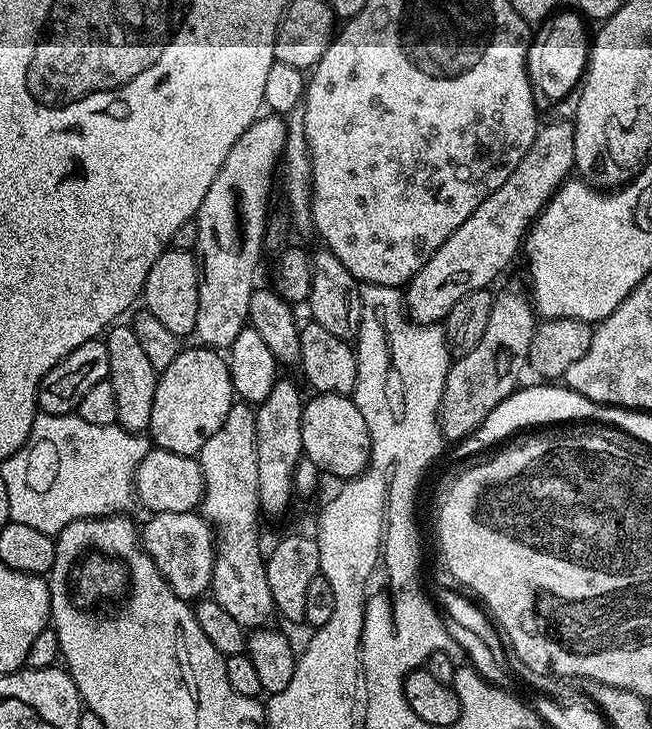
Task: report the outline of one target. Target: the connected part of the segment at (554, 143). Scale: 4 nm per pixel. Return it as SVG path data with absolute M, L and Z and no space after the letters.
M545 124L545 128L543 125L537 131L530 150L526 150L526 158L514 166L514 174L510 174L510 178L506 178L506 182L502 182L502 186L498 186L498 190L494 190L494 194L490 194L490 198L486 198L486 202L482 202L482 206L478 206L478 210L474 210L474 214L470 214L470 218L466 218L466 222L462 222L462 226L458 226L458 230L454 230L454 234L450 234L450 238L438 246L438 250L434 250L430 262L426 262L426 266L422 266L422 270L418 270L418 274L408 281L402 292L404 306L409 317L417 324L440 324L450 314L458 298L470 294L470 290L488 288L491 280L518 256L529 228L540 217L541 210L550 202L552 195L573 175L576 163L572 124Z

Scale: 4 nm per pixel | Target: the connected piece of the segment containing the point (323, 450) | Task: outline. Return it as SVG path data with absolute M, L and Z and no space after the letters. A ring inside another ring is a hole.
M321 392L313 395L304 405L304 413L302 414L302 446L304 447L304 456L310 462L314 462L314 466L318 466L321 473L332 476L341 476L341 481L347 482L353 476L360 475L368 466L370 458L370 434L366 430L366 422L362 418L362 414L358 411L358 406L352 401L351 395L339 396L338 394L330 394L329 392Z

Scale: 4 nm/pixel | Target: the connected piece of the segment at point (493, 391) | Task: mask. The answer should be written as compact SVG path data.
M496 292L490 310L490 322L486 322L486 330L482 333L482 342L470 350L470 354L459 357L449 367L446 386L442 390L442 402L440 403L440 432L445 441L459 442L465 440L510 393L521 387L520 375L528 368L528 355L530 354L530 342L536 333L538 313L532 307L531 299L520 292Z

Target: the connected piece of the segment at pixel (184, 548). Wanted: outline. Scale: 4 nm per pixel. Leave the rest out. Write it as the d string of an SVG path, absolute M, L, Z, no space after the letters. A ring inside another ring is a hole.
M199 511L195 512L157 512L147 517L148 525L142 528L142 545L158 568L162 578L172 587L178 598L192 602L209 591L212 582L212 567L216 565L216 540L214 529Z

